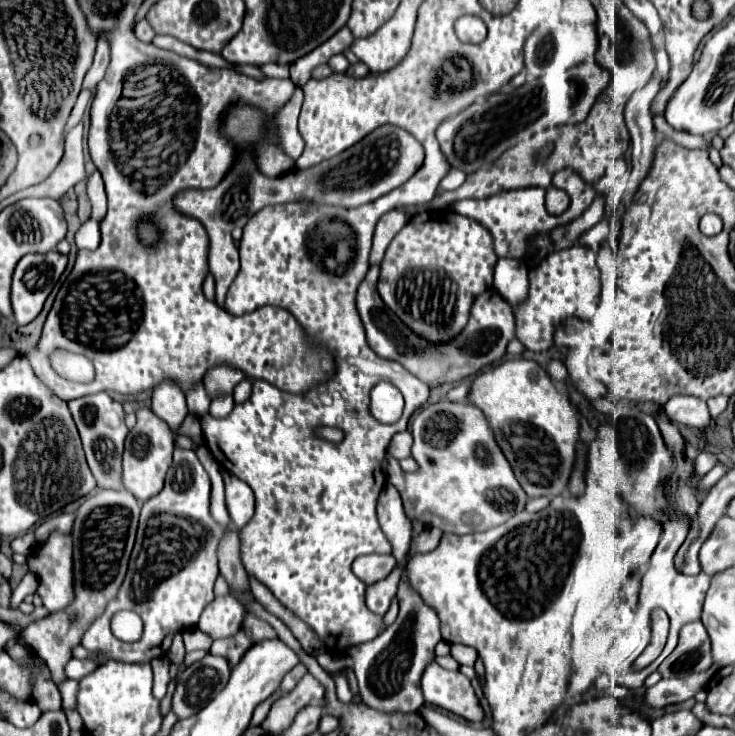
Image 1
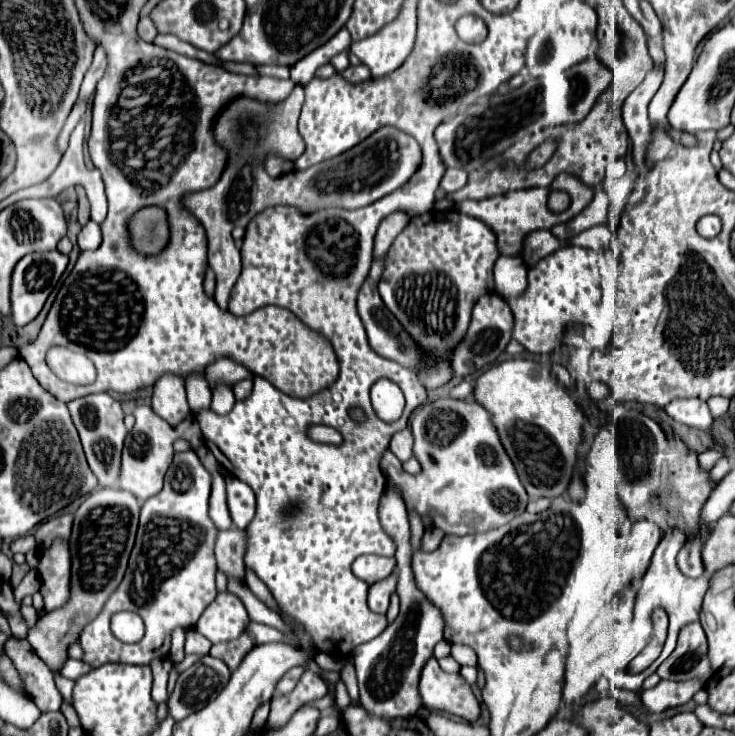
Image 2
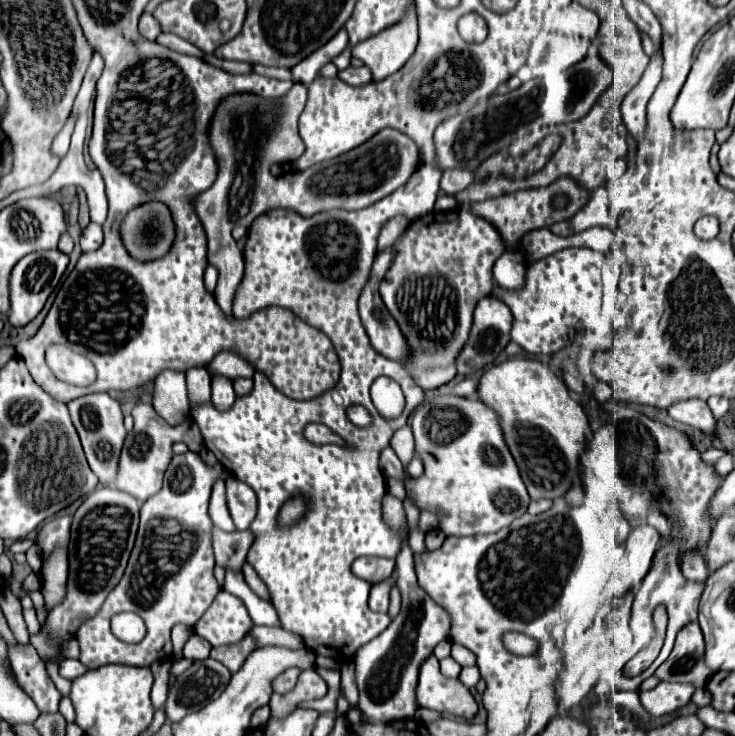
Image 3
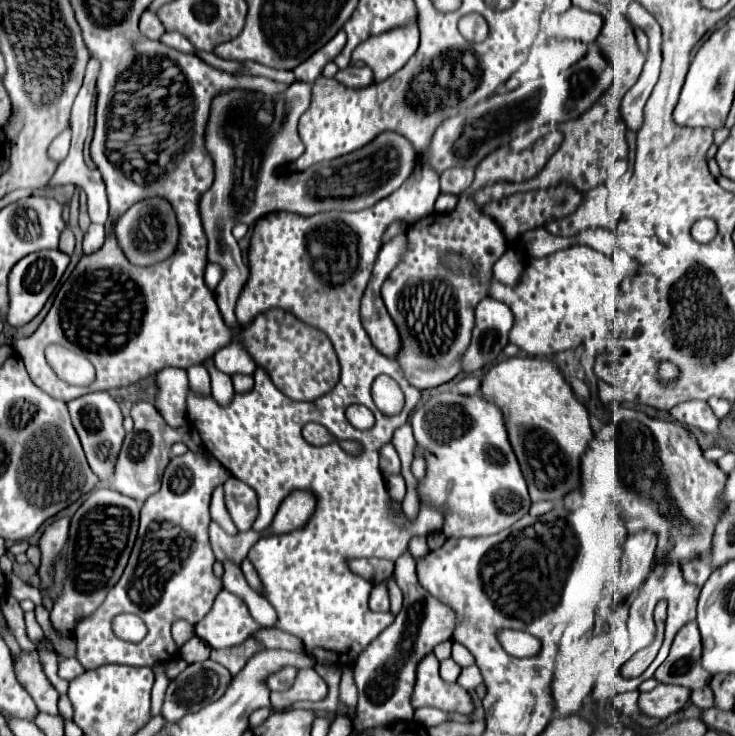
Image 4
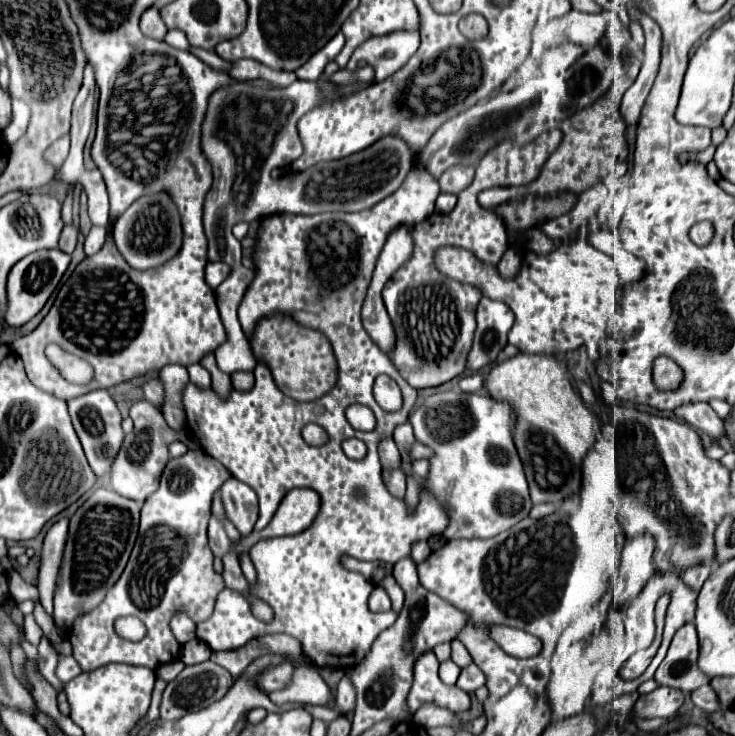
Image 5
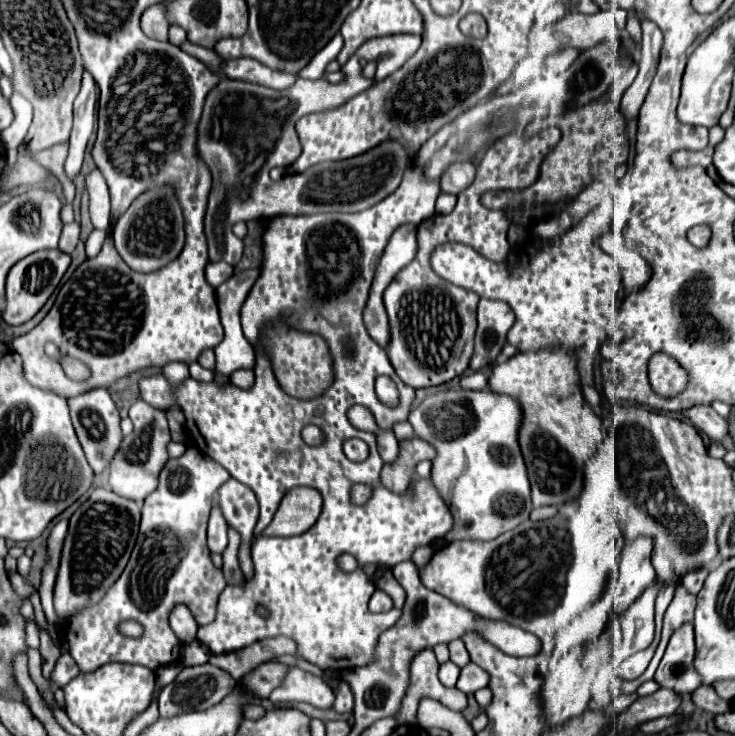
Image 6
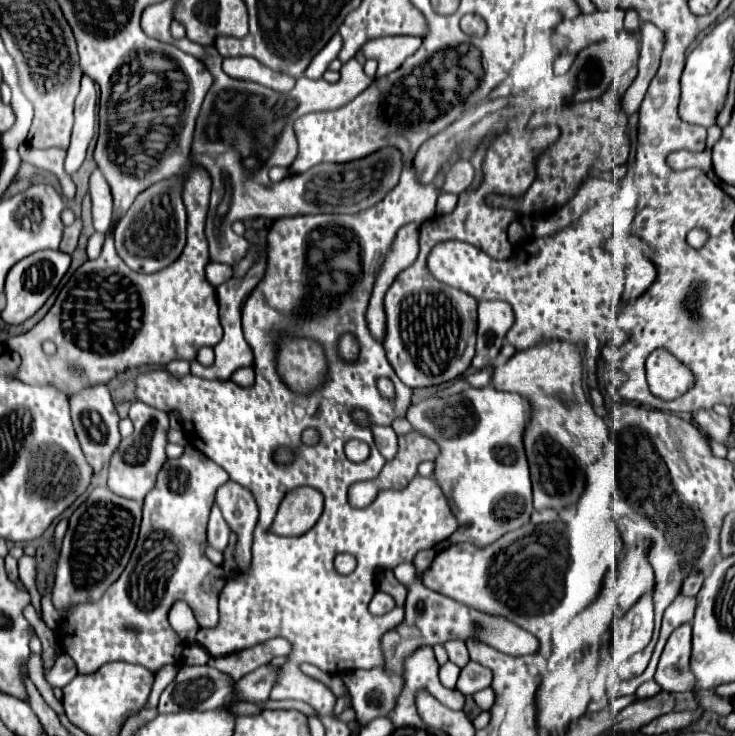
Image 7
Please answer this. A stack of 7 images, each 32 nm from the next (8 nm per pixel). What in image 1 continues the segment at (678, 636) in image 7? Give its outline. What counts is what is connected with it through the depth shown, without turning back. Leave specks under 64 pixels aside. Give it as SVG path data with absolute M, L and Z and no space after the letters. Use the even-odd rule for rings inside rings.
M690 622L680 630L680 640L674 652L658 666L662 678L686 678L706 672L712 666L708 634L702 622Z

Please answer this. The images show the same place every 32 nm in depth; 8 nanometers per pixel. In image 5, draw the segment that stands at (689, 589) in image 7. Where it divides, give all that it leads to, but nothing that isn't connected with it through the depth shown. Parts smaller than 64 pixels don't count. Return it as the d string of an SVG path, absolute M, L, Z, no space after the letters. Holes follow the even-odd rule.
M700 564L700 566L696 566L696 568L688 568L688 570L682 574L682 580L684 580L684 584L686 584L688 588L692 588L694 592L698 592L698 590L702 588L704 580L708 578L708 574L710 574L708 564Z

